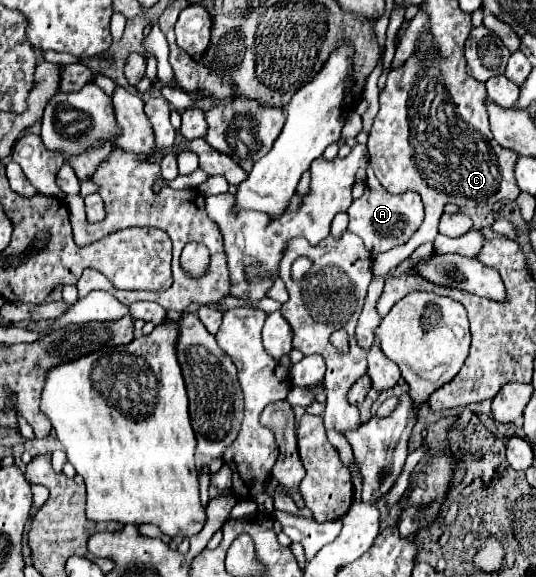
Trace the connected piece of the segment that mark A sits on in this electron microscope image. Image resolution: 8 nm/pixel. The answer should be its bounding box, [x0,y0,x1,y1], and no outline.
[347,168,423,254]

